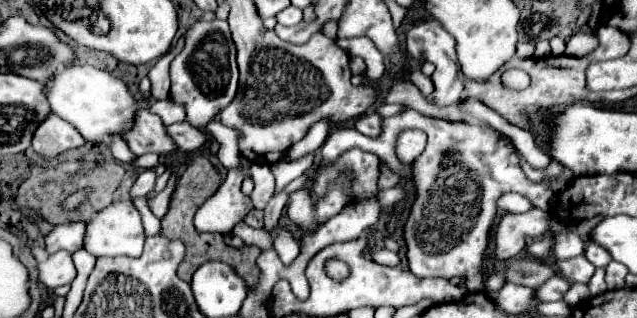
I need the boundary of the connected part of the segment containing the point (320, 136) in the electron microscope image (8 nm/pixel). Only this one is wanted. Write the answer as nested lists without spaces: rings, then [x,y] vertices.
[[[327,119],[315,123],[315,125],[309,129],[309,133],[305,135],[305,139],[301,139],[299,143],[295,143],[295,145],[287,151],[287,159],[289,159],[289,161],[295,161],[295,159],[301,159],[301,157],[305,157],[305,155],[309,155],[309,153],[315,153],[315,151],[323,145],[323,141],[327,139],[329,129],[331,129],[331,127],[329,127],[329,121],[327,121]]]

